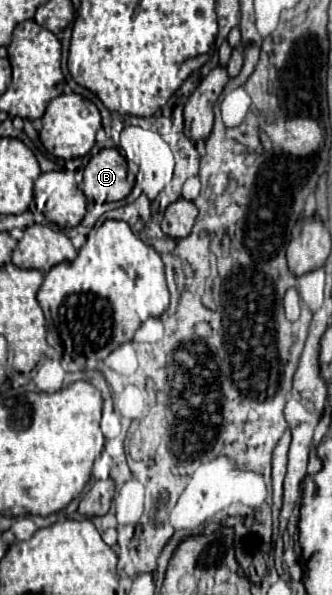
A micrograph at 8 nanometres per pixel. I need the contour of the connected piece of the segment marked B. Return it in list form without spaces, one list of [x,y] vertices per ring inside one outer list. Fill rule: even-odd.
[[[105,148],[89,160],[81,190],[97,204],[123,200],[131,192],[131,184],[127,182],[127,162],[119,150]]]

